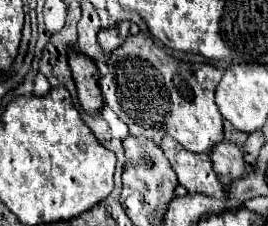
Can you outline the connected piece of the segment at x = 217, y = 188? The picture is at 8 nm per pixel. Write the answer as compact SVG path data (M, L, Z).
M170 136L162 138L160 148L162 148L164 156L168 158L170 166L174 168L174 172L178 176L178 182L190 194L198 192L198 194L222 198L224 186L218 182L208 154L194 154Z

